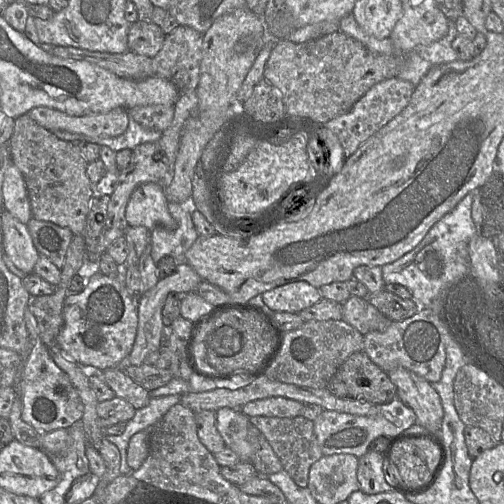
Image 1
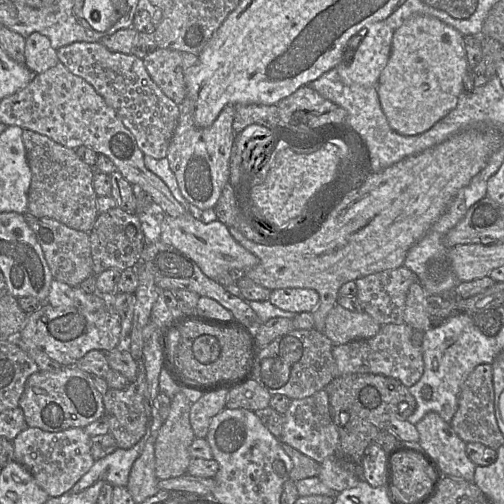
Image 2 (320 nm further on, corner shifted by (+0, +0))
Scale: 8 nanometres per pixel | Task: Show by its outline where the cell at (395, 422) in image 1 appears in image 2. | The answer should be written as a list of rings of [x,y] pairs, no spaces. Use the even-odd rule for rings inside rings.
[[[325,389],[314,395],[291,400],[290,406],[283,415],[283,426],[280,443],[286,443],[307,457],[321,464],[330,456],[337,456],[340,436],[334,424],[329,396]]]

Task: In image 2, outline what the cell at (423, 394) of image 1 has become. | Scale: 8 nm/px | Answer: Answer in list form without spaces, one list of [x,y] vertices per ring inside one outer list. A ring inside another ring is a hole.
[[[428,412],[416,425],[418,444],[439,465],[443,474],[473,482],[476,465],[466,453],[466,442],[438,413]]]

